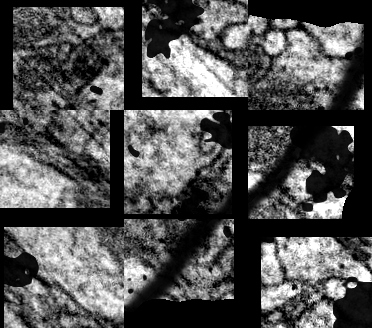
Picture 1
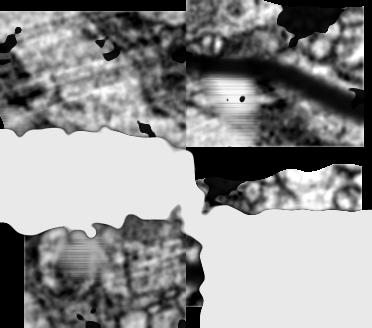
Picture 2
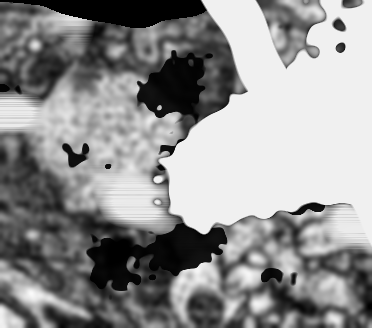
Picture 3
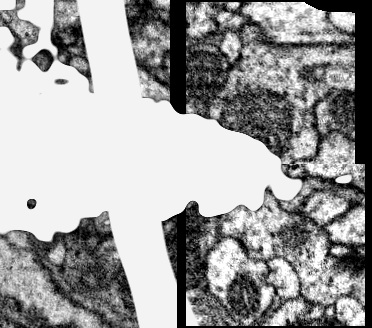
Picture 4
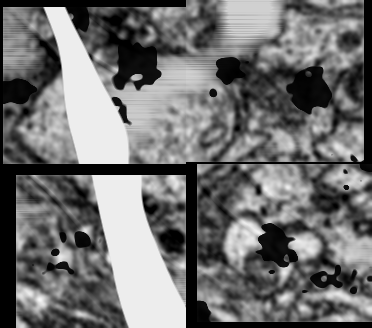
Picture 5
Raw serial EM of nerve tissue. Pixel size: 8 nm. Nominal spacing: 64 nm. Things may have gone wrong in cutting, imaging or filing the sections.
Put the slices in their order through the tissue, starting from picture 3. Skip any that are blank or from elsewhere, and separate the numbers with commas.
3, 5, 4, 1, 2

